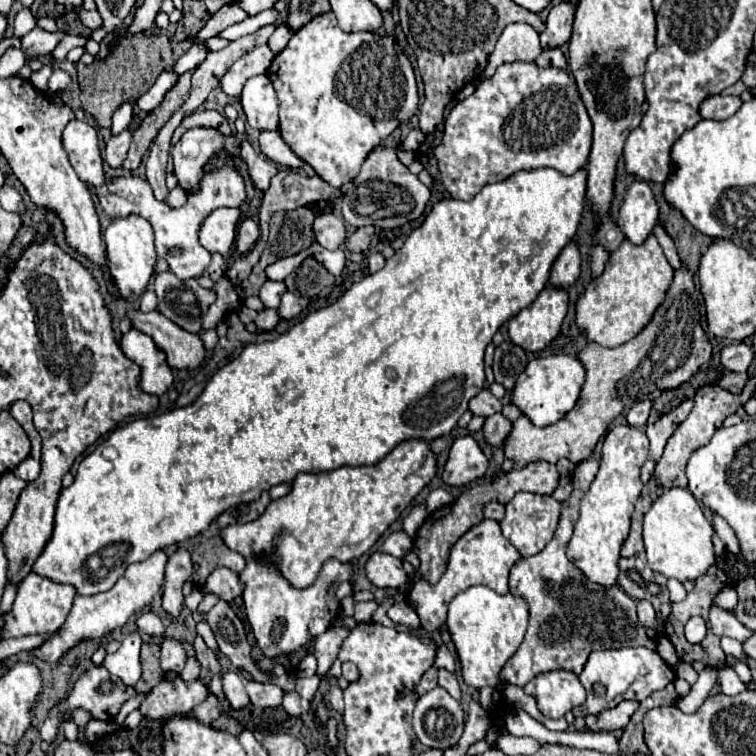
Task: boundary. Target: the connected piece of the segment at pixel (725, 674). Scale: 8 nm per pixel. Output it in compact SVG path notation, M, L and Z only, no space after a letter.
M722 667L718 671L718 679L720 679L720 689L726 695L738 695L746 689L746 685L740 681L740 677L736 675L736 671L732 667Z

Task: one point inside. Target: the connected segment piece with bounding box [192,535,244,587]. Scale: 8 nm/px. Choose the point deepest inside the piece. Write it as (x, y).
(212, 553)

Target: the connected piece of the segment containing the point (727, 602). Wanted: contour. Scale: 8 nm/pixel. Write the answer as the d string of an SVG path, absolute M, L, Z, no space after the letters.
M724 587L724 591L720 591L714 599L714 605L720 609L726 609L726 611L732 611L736 607L736 603L738 603L738 597L732 587Z

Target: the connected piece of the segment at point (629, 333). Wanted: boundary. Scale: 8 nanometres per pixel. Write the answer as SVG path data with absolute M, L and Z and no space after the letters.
M650 235L642 245L624 241L606 261L604 273L594 279L578 299L578 327L584 331L588 341L604 347L618 347L630 341L652 321L656 309L664 303L672 277L674 269L666 261L654 235Z

